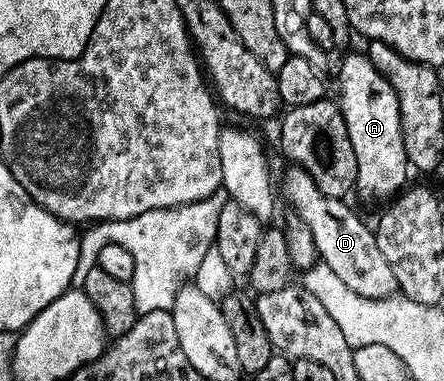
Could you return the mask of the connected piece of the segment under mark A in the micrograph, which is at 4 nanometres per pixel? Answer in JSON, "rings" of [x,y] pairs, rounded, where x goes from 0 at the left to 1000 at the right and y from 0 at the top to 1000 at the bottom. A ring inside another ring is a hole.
{"rings":[[[820,134],[782,139],[768,157],[759,199],[768,207],[764,270],[773,320],[782,320],[791,394],[800,394],[802,512],[813,512],[822,525],[883,528],[914,491],[912,470],[926,454],[908,373],[899,257],[881,215],[845,184],[836,152]]]}

